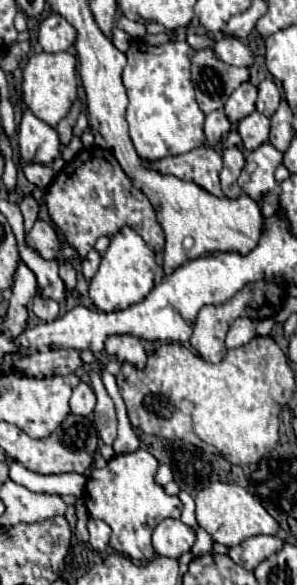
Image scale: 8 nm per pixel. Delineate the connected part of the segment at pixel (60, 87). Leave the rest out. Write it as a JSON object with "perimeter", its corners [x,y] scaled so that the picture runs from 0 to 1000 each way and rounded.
{"perimeter":[[[128,87],[101,94],[88,115],[81,115],[81,138],[74,138],[74,159],[88,183],[162,214],[195,214],[202,203],[222,200],[236,190],[249,169],[256,169],[256,97],[242,91],[155,91]]]}

